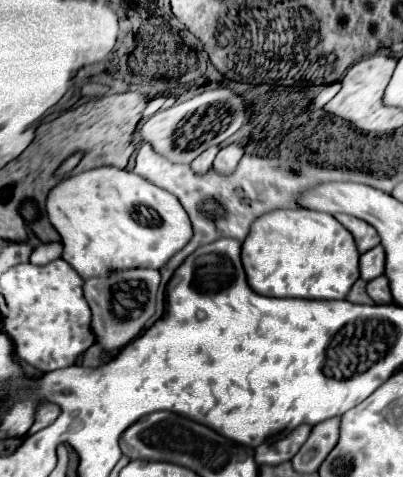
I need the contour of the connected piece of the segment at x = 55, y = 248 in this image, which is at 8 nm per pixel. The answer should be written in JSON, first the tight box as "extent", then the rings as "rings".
{"extent":[30,242,62,266],"rings":[[[46,242],[46,244],[40,244],[32,256],[30,256],[30,262],[36,264],[36,266],[44,266],[44,264],[50,264],[54,260],[58,260],[62,256],[62,242]]]}

